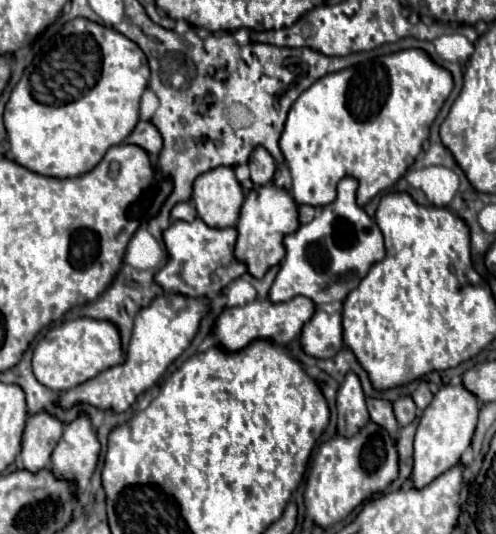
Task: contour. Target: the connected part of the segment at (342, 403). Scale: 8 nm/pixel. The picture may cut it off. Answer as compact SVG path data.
M348 372L346 380L338 388L336 408L338 408L338 432L344 432L344 436L352 436L352 432L358 432L368 422L370 416L364 402L362 384L354 372Z

